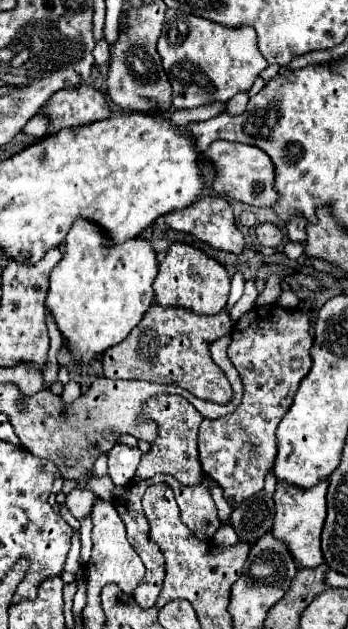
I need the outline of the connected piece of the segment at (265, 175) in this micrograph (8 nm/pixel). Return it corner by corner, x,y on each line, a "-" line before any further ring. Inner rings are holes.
217,140
207,150
205,160
215,168
213,190
217,194
225,194
225,196
231,196
239,202
245,202
249,206
259,206
259,208
263,208
263,206
271,208
275,204
275,200
277,200
277,192
273,190
275,168
263,150
241,144
241,142

